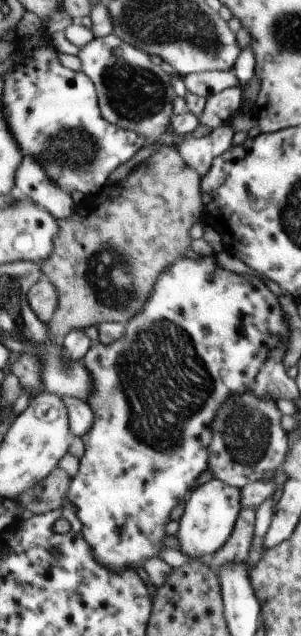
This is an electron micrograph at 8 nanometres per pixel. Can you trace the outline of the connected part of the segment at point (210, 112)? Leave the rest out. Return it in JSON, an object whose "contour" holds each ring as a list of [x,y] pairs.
{"contour":[[[240,87],[224,88],[222,91],[205,99],[200,115],[200,123],[211,131],[222,123],[240,107]]]}

